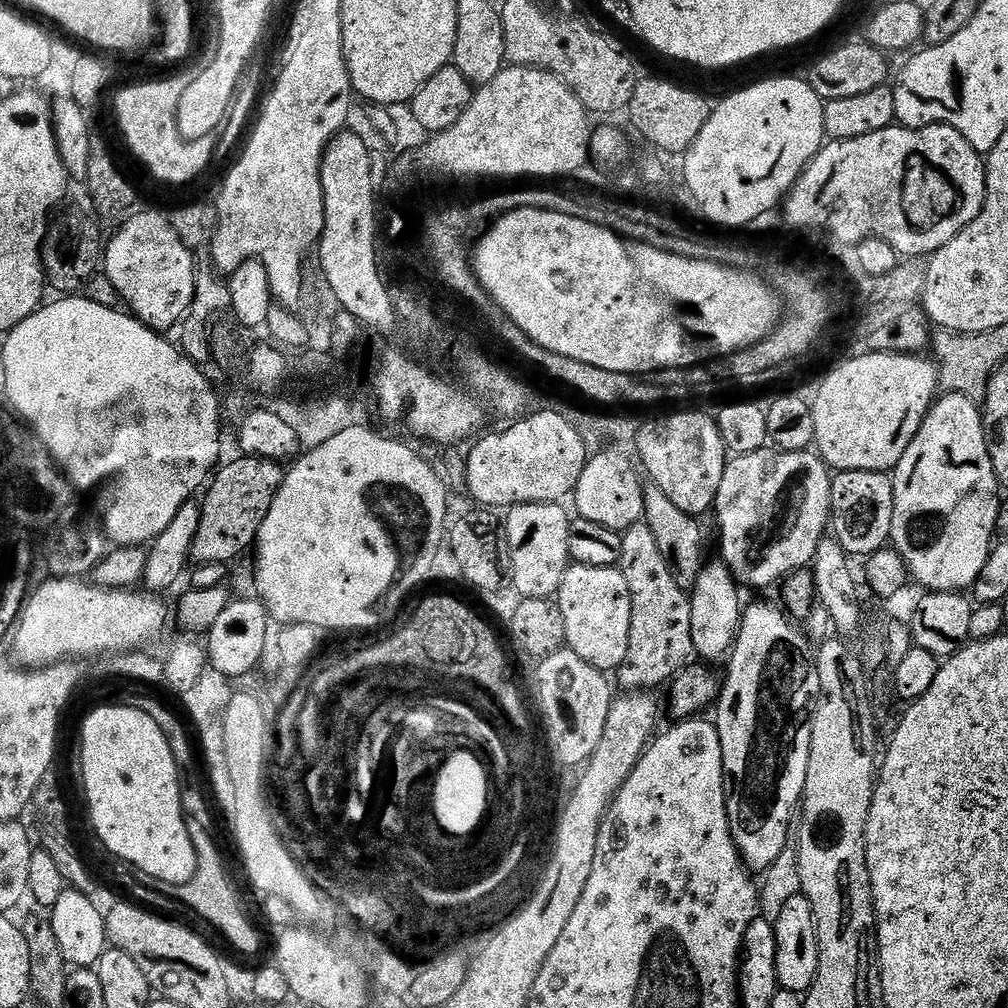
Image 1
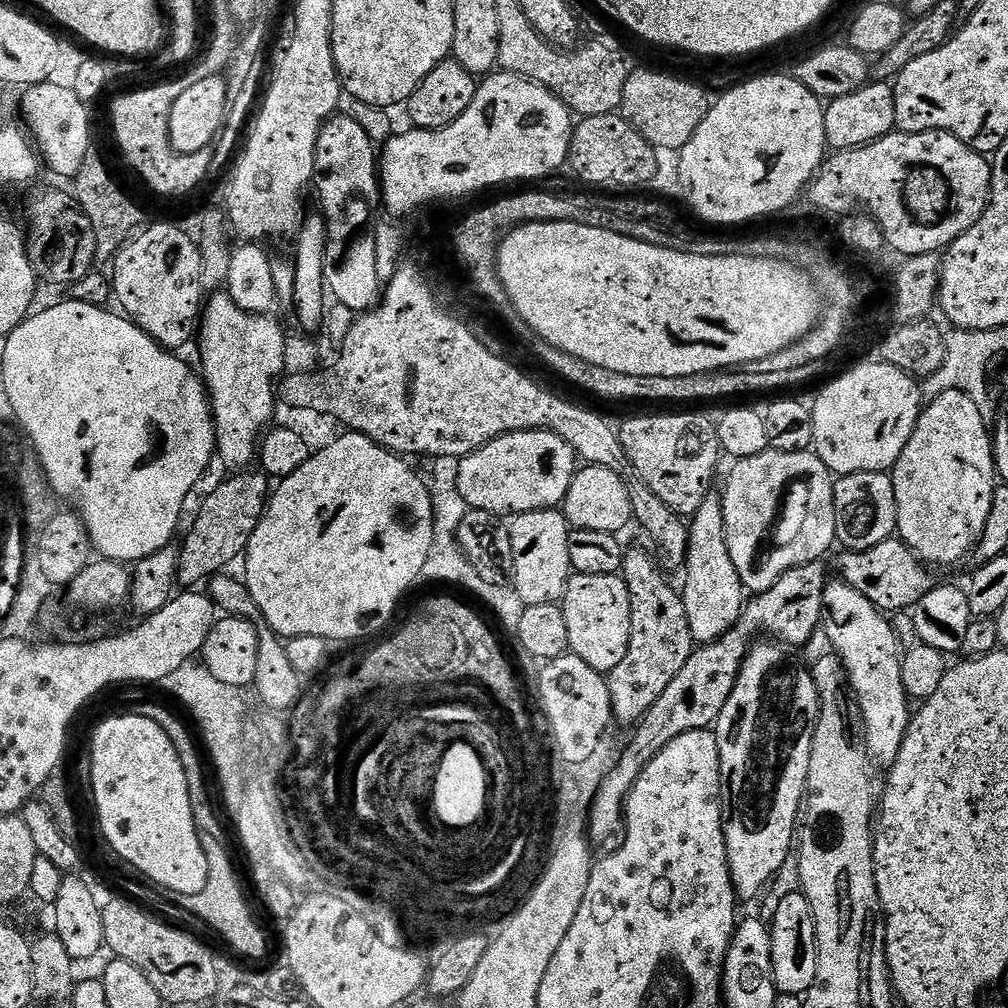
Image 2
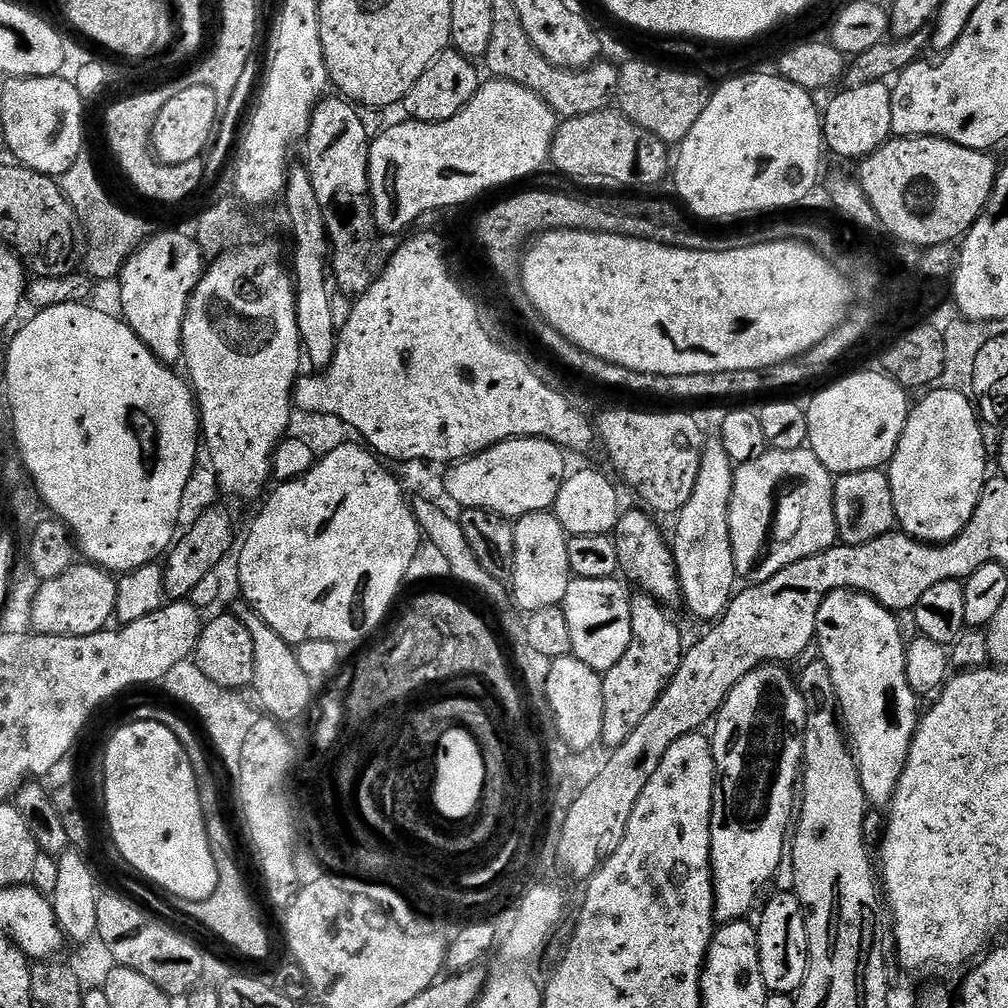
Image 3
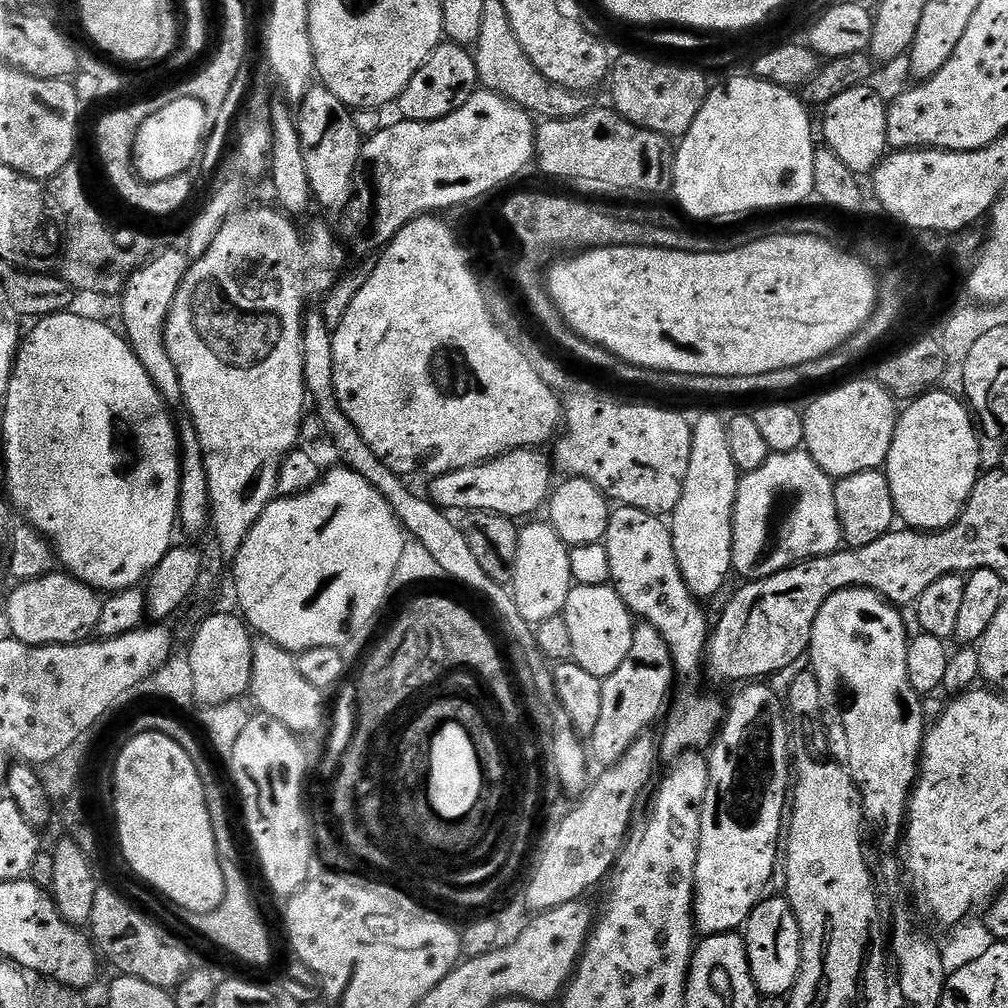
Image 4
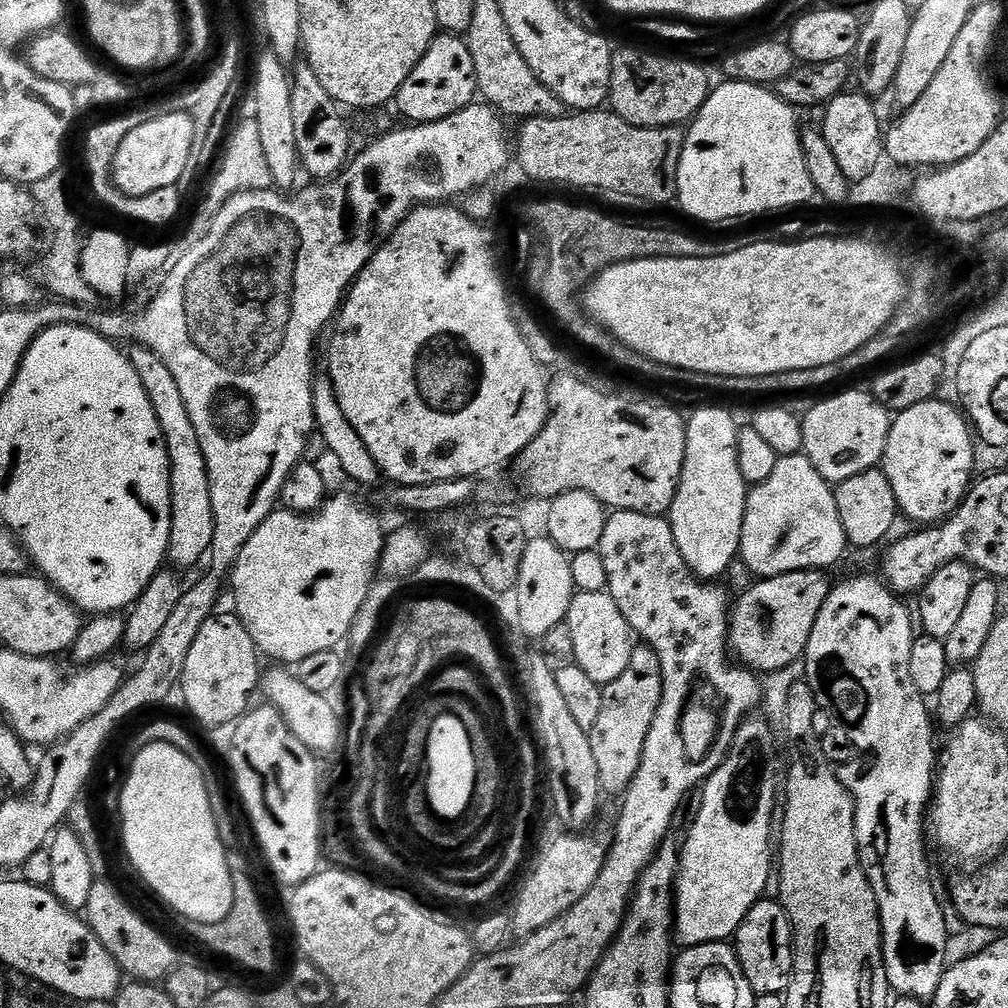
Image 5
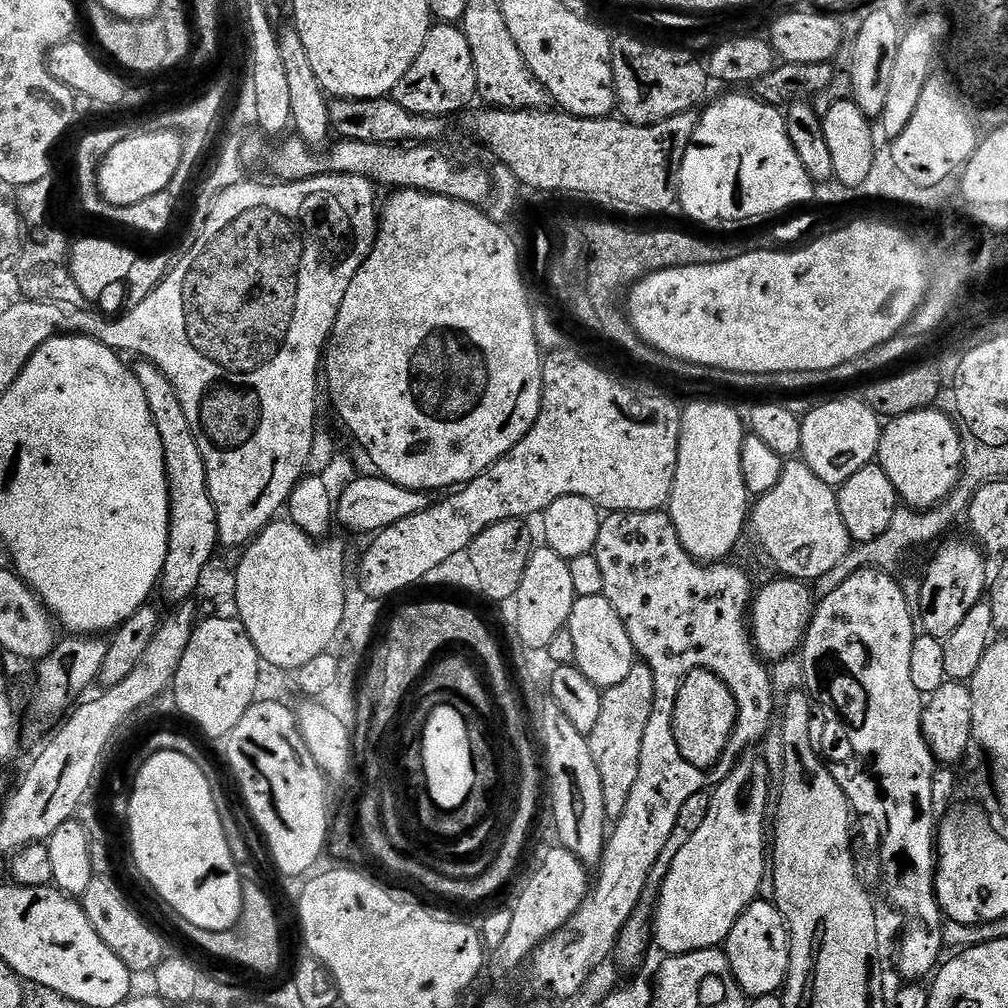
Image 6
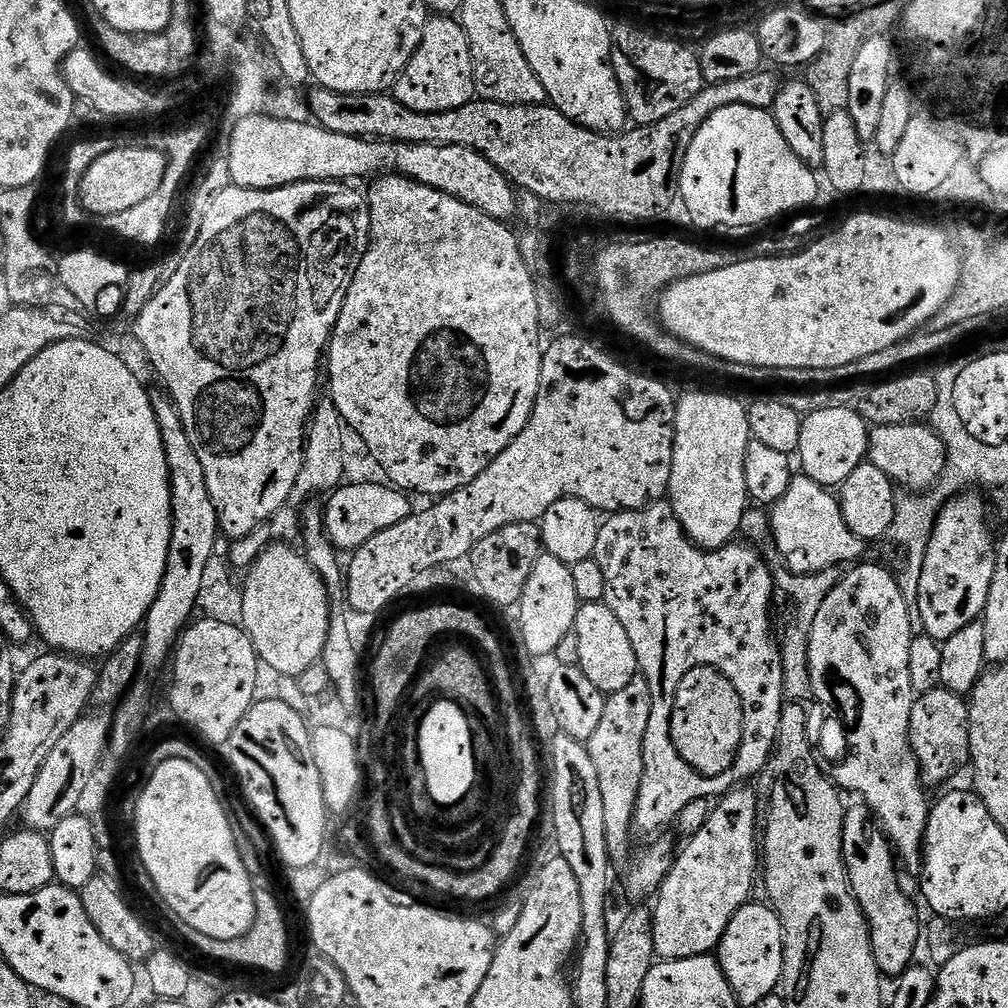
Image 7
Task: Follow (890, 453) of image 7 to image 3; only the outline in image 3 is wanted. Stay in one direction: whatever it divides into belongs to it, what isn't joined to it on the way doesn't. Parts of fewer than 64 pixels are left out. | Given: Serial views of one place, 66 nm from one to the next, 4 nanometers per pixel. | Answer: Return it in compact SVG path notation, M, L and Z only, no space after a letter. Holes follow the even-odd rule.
M936 386L921 396L924 397L917 404L915 401L911 405L902 438L898 438L898 446L886 465L886 471L899 531L913 536L916 540L923 540L926 544L945 544L962 534L978 506L980 495L983 494L985 483L990 476L990 453L983 445L980 429L982 420L978 415L977 405L965 393Z

